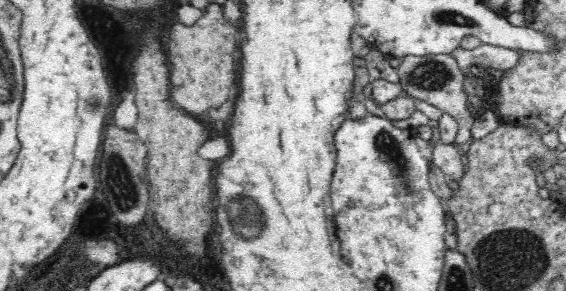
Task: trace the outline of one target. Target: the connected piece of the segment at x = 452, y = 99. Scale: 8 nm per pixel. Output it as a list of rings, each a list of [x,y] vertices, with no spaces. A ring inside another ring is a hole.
[[[407,54],[401,57],[397,73],[403,90],[414,95],[417,99],[440,108],[443,113],[453,116],[458,125],[457,136],[453,144],[460,146],[460,144],[470,142],[472,136],[470,130],[472,130],[474,118],[465,107],[467,96],[463,94],[464,76],[452,54]]]

